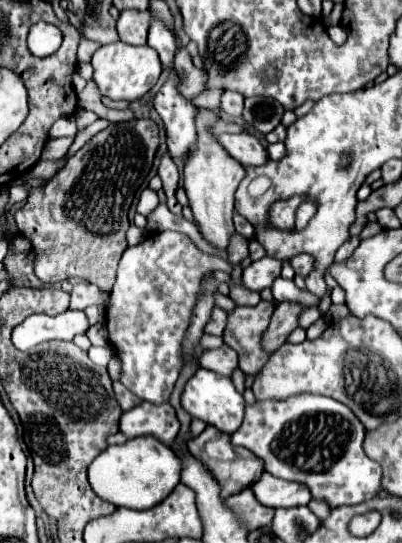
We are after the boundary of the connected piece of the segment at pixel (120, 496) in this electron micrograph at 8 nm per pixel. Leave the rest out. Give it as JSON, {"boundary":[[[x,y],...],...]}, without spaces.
{"boundary":[[[155,437],[129,439],[123,445],[113,445],[101,451],[89,465],[89,483],[93,491],[113,503],[115,507],[151,509],[161,503],[179,483],[181,459],[169,445],[163,445]]]}

